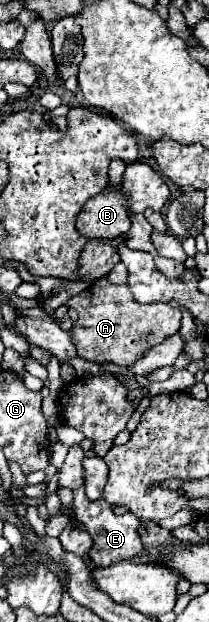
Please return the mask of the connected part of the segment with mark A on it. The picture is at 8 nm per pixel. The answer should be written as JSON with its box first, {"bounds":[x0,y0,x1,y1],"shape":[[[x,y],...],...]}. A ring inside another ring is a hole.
{"bounds":[66,280,182,364],"shape":[[[100,280],[92,284],[82,294],[74,296],[66,302],[68,306],[76,308],[80,318],[78,324],[72,328],[72,338],[76,340],[76,350],[82,358],[94,362],[116,362],[132,364],[144,348],[158,344],[164,336],[172,336],[180,330],[182,312],[180,308],[172,308],[166,302],[152,302],[152,304],[138,304],[126,284],[110,284]]]}

